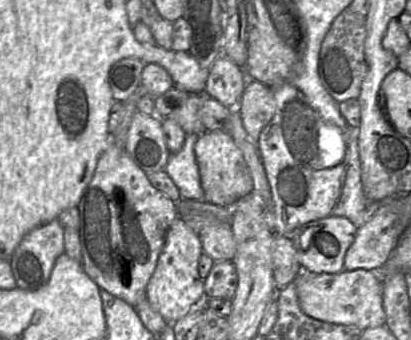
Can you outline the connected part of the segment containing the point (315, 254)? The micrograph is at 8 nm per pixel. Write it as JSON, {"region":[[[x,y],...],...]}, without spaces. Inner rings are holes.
{"region":[[[330,216],[304,224],[290,237],[302,269],[311,273],[336,274],[344,270],[344,257],[353,243],[358,226],[341,216]]]}

